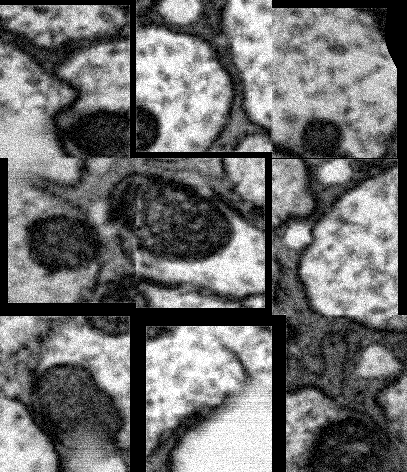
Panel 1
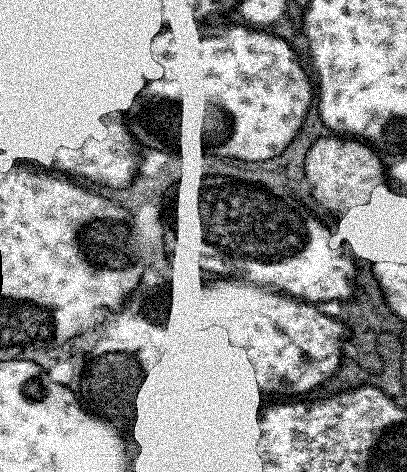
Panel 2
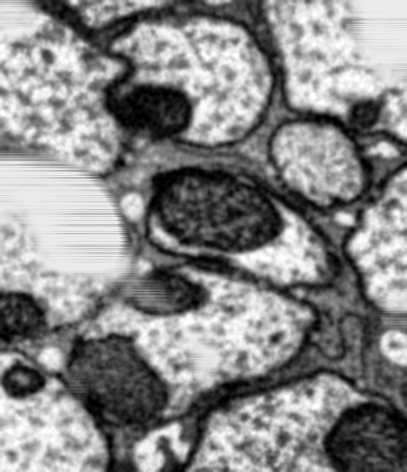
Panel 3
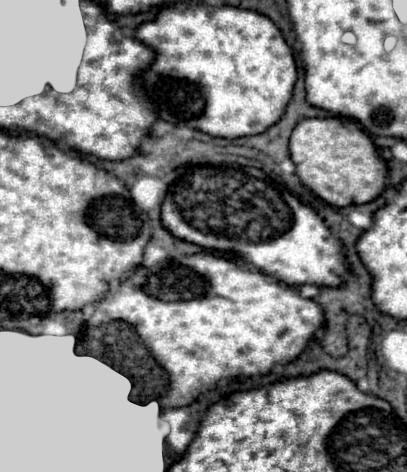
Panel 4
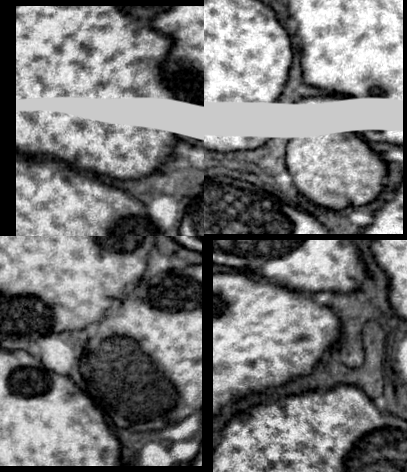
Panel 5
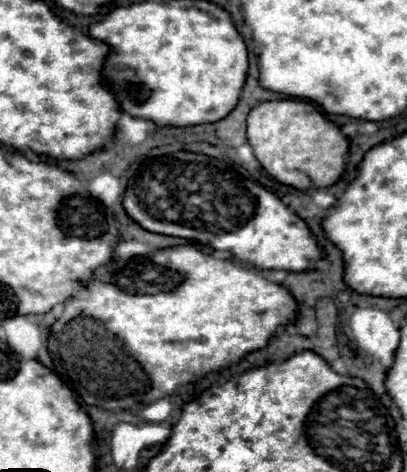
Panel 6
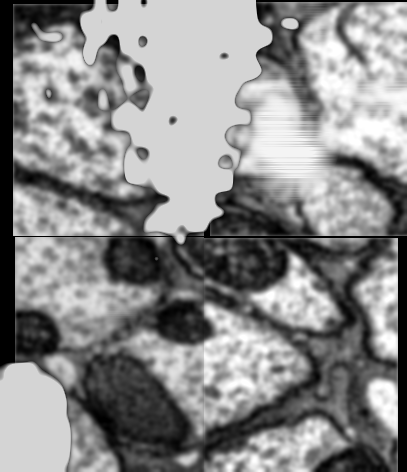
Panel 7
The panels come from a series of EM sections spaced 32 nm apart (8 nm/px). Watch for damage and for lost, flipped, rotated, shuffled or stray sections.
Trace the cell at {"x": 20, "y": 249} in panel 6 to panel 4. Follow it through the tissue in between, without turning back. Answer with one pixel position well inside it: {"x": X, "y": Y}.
{"x": 27, "y": 231}

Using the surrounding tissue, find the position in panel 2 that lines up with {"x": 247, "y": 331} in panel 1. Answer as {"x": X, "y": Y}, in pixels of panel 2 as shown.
{"x": 304, "y": 316}

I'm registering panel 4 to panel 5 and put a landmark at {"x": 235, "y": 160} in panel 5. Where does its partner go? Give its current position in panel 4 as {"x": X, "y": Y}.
{"x": 240, "y": 145}

